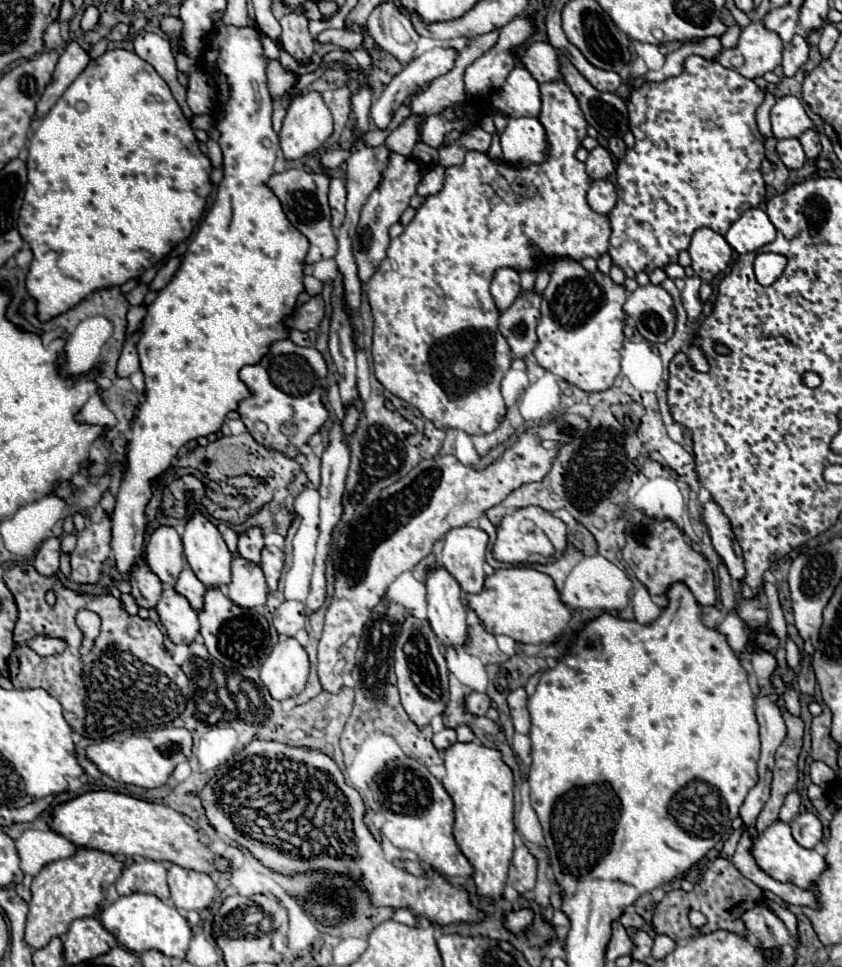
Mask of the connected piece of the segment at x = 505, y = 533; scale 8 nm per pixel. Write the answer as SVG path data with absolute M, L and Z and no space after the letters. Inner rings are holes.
M528 506L523 509L516 509L514 513L510 513L502 519L502 523L498 525L498 539L494 543L492 553L498 561L504 561L504 563L524 563L534 553L558 559L566 547L566 525L547 510L538 506ZM554 549L556 549L556 553L554 553Z

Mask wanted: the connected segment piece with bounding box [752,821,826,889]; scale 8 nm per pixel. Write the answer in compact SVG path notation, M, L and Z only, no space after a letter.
M774 821L764 833L754 837L752 843L752 857L758 863L758 867L768 873L772 879L782 883L796 883L798 887L812 887L812 883L818 879L818 875L826 869L824 857L818 855L814 849L804 849L798 845L790 833L790 825L784 821Z

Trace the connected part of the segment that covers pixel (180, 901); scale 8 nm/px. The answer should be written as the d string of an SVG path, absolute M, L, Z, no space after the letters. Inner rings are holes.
M170 865L168 885L170 885L170 901L178 909L192 911L206 909L216 893L216 885L210 879L210 875L180 865Z

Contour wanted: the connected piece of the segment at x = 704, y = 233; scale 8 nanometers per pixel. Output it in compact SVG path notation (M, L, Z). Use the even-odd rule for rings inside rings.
M698 229L690 243L692 269L702 281L712 281L718 273L726 269L732 259L732 249L726 239L712 229Z

